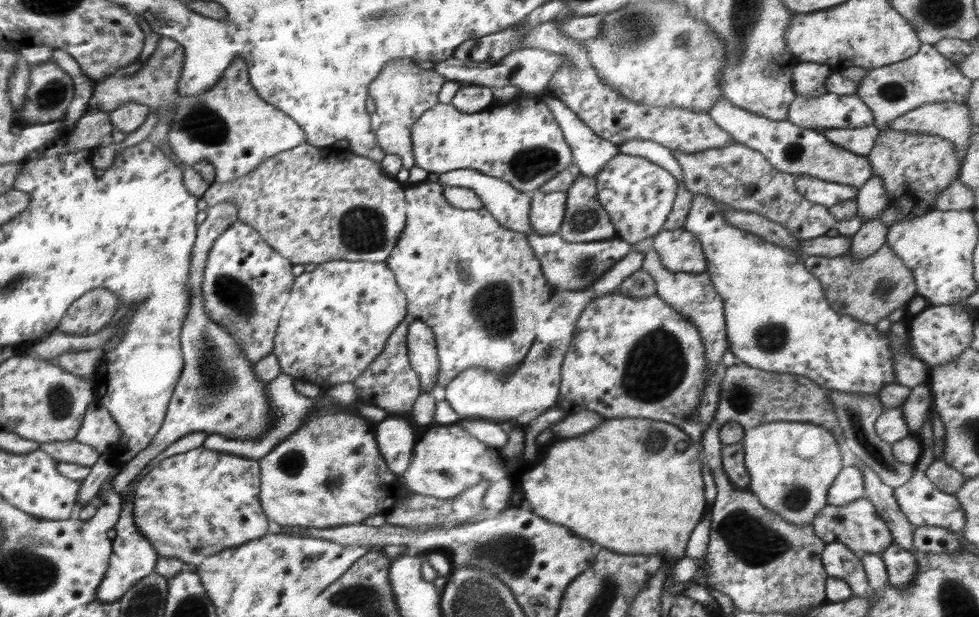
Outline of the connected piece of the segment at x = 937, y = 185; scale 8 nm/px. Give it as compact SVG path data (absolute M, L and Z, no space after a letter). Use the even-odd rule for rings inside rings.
M888 129L880 131L874 140L874 148L868 154L872 176L881 176L886 196L890 198L887 208L897 208L899 215L894 224L928 214L935 209L934 199L959 174L956 150L949 140L941 136L908 134Z

